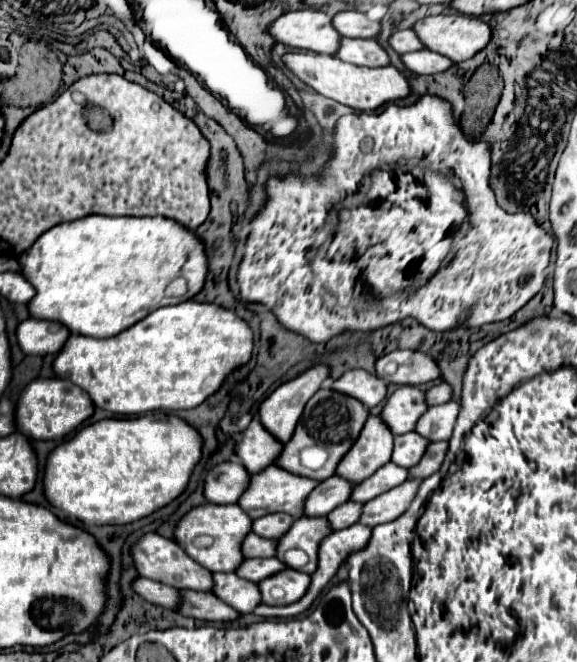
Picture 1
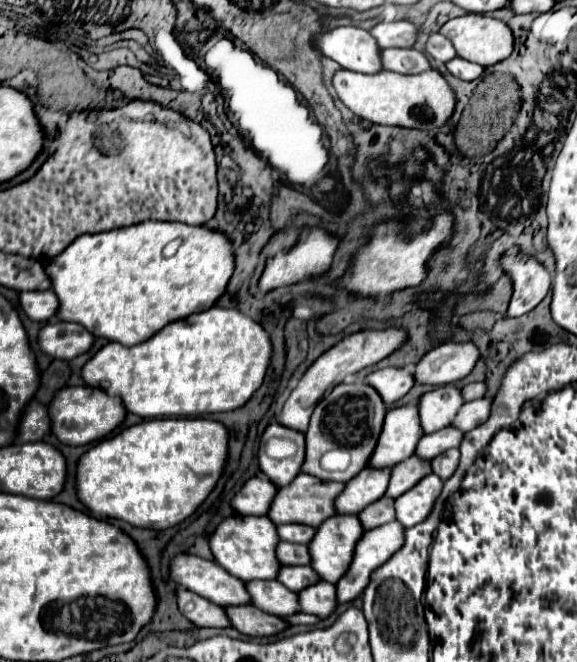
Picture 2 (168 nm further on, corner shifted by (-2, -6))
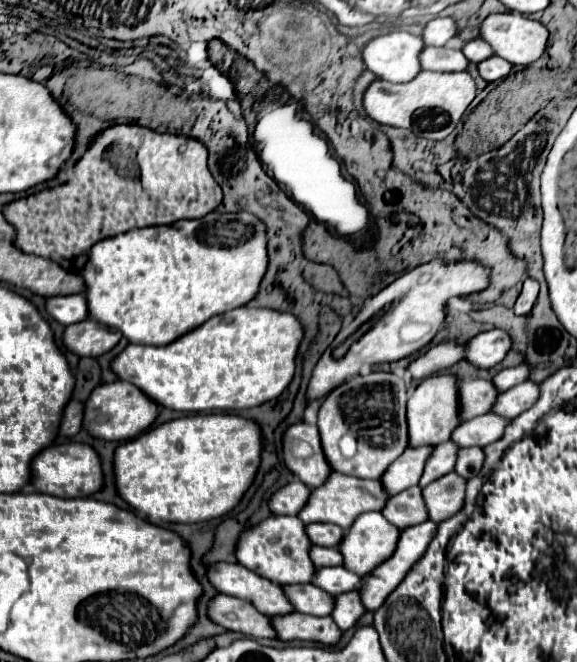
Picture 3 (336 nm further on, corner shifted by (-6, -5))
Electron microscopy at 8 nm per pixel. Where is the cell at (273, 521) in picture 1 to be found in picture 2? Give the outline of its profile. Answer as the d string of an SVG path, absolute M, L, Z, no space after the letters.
M285 523L277 525L277 535L281 541L291 541L291 543L307 543L315 535L315 527L309 525L297 525L297 523Z

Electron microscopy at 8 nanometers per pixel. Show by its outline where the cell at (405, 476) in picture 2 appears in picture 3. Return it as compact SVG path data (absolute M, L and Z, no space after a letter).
M453 440L437 444L435 454L431 454L431 462L427 462L427 466L425 466L425 472L423 472L423 478L421 478L419 486L425 488L433 480L453 472L455 462L457 462L457 452L459 452L459 444L455 444Z

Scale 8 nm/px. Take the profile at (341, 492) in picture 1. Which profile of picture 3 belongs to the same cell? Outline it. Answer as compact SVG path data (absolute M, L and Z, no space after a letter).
M417 446L407 448L405 454L401 454L387 474L383 474L383 486L391 490L391 494L399 494L411 486L417 486L425 468L425 462L433 454L433 446Z

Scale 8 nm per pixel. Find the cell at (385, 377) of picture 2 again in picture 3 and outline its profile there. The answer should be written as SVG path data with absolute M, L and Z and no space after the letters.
M447 340L447 342L441 342L437 346L431 346L423 356L413 360L409 370L411 370L411 376L417 380L427 378L439 370L451 368L453 364L463 360L463 356L465 356L465 344Z

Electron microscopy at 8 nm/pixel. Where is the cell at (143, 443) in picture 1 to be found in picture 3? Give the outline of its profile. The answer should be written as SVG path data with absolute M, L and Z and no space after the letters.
M193 414L171 420L115 452L117 490L139 516L155 524L191 524L231 512L261 466L261 426L235 414Z

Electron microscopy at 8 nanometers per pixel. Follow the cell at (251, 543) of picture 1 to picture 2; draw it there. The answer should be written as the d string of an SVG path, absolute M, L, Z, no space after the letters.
M281 541L275 547L275 555L283 565L307 565L307 545Z

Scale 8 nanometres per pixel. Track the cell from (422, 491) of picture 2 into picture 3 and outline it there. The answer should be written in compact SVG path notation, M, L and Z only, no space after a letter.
M457 472L445 474L443 478L431 482L423 488L423 498L433 522L443 522L455 516L465 504L465 486L467 478Z

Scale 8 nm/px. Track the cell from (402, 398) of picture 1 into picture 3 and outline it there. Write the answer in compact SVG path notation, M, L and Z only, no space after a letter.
M471 380L459 384L461 392L461 406L463 406L463 420L475 418L479 414L491 412L499 390L491 380Z

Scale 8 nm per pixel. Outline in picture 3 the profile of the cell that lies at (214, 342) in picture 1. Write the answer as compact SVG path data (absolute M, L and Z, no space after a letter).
M243 306L211 318L167 346L129 344L113 360L113 370L165 408L181 412L243 410L281 396L291 384L303 334L301 320L291 312Z

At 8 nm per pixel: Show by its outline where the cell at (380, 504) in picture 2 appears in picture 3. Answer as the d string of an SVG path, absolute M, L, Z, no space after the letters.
M413 486L411 490L403 490L391 498L387 504L387 510L383 510L387 520L395 522L399 528L409 528L413 524L425 522L427 508L423 502L423 492L419 486Z

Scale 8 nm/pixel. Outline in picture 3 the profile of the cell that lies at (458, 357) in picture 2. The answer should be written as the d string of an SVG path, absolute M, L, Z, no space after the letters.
M493 328L481 332L467 342L467 360L479 368L491 368L499 364L511 350L511 336L505 330Z

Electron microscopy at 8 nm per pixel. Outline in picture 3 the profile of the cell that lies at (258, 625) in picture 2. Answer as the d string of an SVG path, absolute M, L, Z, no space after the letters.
M301 612L275 616L271 618L271 624L275 624L277 636L281 640L305 640L305 642L321 642L325 646L335 646L343 632L335 624L331 616L309 616Z

